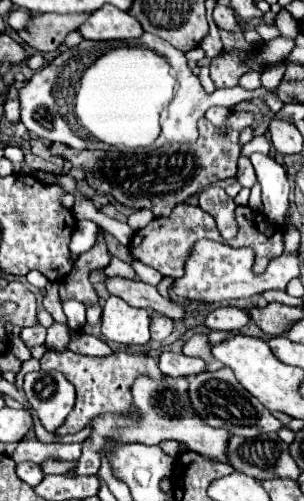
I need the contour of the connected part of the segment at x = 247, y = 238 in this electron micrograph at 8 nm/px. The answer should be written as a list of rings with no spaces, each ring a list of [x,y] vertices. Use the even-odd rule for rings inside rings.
[[[248,206],[237,207],[236,223],[238,223],[237,235],[224,243],[234,248],[250,245],[256,253],[252,271],[254,275],[262,275],[268,263],[284,253],[284,247],[282,247],[284,229],[270,225],[262,213],[252,211]],[[250,225],[254,225],[254,229]]]

